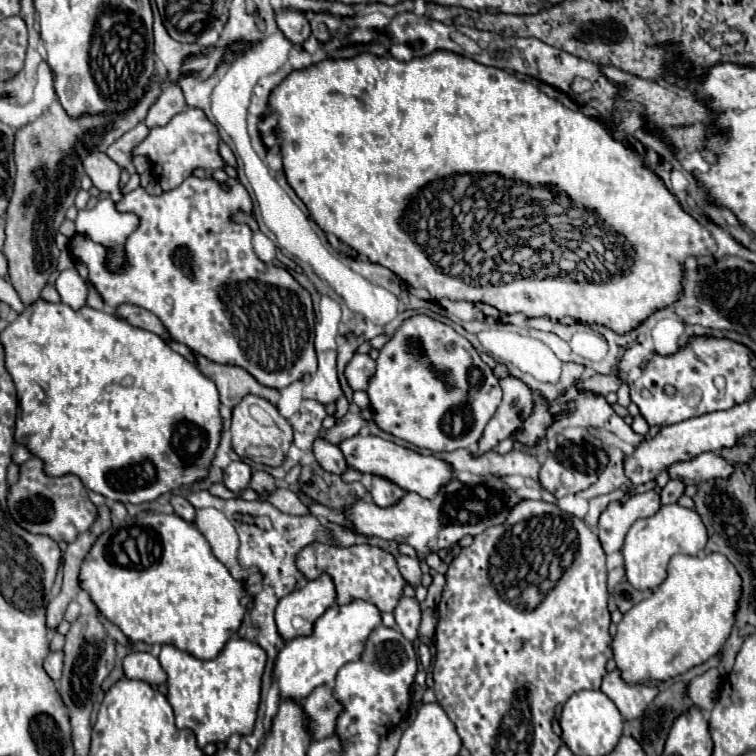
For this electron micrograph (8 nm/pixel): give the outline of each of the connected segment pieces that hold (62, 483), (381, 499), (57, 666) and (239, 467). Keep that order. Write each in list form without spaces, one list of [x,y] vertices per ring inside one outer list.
[[[30,456],[24,464],[20,464],[20,478],[8,490],[8,510],[14,522],[26,528],[32,534],[50,536],[54,542],[74,542],[74,538],[86,532],[96,516],[98,508],[90,502],[84,484],[76,476],[52,478],[44,474],[42,460]]]
[[[372,476],[370,496],[378,506],[392,506],[394,502],[398,502],[398,498],[402,498],[402,494],[404,494],[404,490],[398,484],[394,484],[382,476]]]
[[[50,652],[46,656],[46,660],[44,660],[44,670],[50,674],[50,678],[54,682],[58,682],[60,676],[62,676],[62,668],[64,668],[64,660],[62,658],[64,658],[62,652]]]
[[[238,460],[238,462],[230,462],[226,468],[224,468],[224,484],[232,490],[232,492],[242,492],[248,488],[250,484],[250,478],[252,478],[252,470],[246,462]]]

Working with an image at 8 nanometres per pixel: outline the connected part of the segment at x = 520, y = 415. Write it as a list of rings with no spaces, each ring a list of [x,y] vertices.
[[[514,376],[502,378],[500,386],[504,392],[504,400],[488,422],[476,450],[472,452],[474,456],[482,456],[494,450],[504,438],[512,436],[514,430],[530,416],[530,410],[534,406],[534,394],[522,380]]]

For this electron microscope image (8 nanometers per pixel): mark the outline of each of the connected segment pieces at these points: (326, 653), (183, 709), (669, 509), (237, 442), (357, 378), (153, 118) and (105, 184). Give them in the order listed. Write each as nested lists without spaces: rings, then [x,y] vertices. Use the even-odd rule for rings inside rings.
[[[354,600],[346,606],[330,606],[318,622],[314,624],[314,632],[310,638],[294,638],[294,642],[286,642],[278,652],[272,668],[272,678],[276,680],[278,692],[282,700],[302,702],[314,688],[322,684],[332,684],[336,672],[352,660],[362,656],[362,646],[370,634],[380,624],[380,612],[374,604]]]
[[[232,638],[232,640],[228,640],[224,650],[214,660],[198,660],[198,658],[190,656],[188,652],[182,652],[182,650],[166,644],[166,646],[162,646],[158,660],[168,676],[166,698],[176,714],[176,726],[194,730],[200,748],[204,748],[210,742],[226,742],[232,734],[244,736],[254,730],[256,710],[258,710],[258,702],[260,702],[260,682],[262,682],[262,672],[264,672],[264,664],[266,664],[266,652],[256,642],[250,642],[244,638]]]
[[[678,504],[662,506],[654,516],[634,522],[634,526],[626,534],[626,542],[622,546],[626,580],[636,590],[654,590],[658,588],[658,582],[666,578],[666,566],[674,554],[698,556],[704,550],[706,540],[706,528],[702,526],[702,520],[698,518],[698,514],[694,514],[694,510]]]
[[[246,396],[240,404],[232,410],[232,450],[240,458],[250,458],[258,464],[266,466],[280,466],[290,444],[292,444],[292,426],[286,418],[280,416],[278,408],[264,398]]]
[[[354,354],[344,370],[352,390],[366,390],[366,378],[370,378],[370,374],[374,374],[374,360],[368,354]]]
[[[170,86],[164,94],[158,96],[158,100],[150,106],[148,116],[146,116],[146,126],[156,128],[156,126],[166,126],[176,114],[180,114],[186,108],[184,94],[178,86]]]
[[[98,152],[98,156],[86,156],[84,158],[84,170],[90,176],[92,184],[100,190],[110,194],[110,198],[114,202],[118,202],[122,198],[120,192],[120,166],[110,160],[106,154]]]

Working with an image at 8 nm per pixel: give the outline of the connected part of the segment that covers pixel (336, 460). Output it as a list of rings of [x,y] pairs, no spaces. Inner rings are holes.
[[[320,438],[314,440],[314,456],[324,470],[332,474],[344,474],[348,470],[346,458],[338,446],[330,446],[330,442],[322,442]]]

